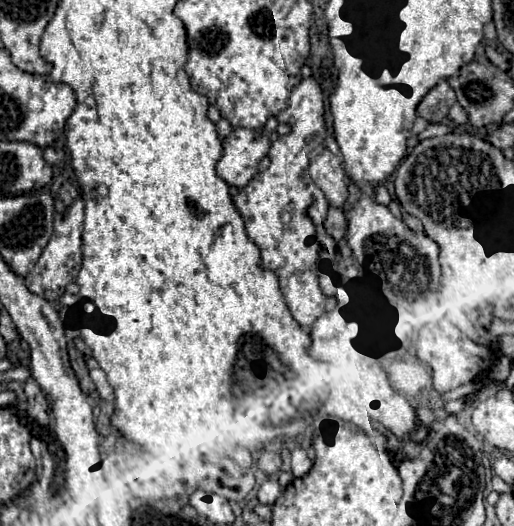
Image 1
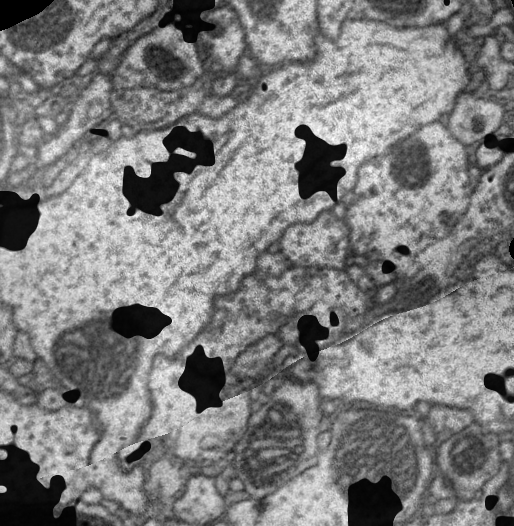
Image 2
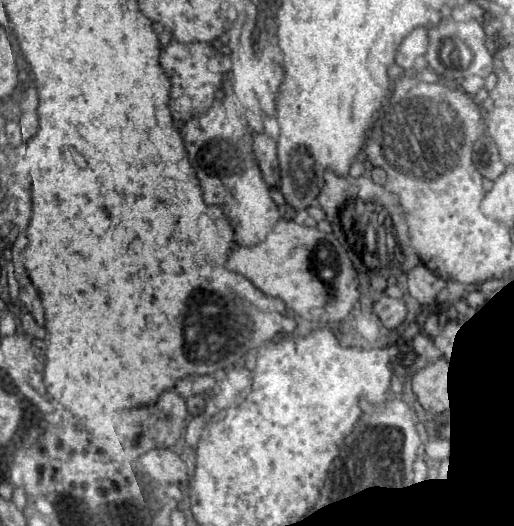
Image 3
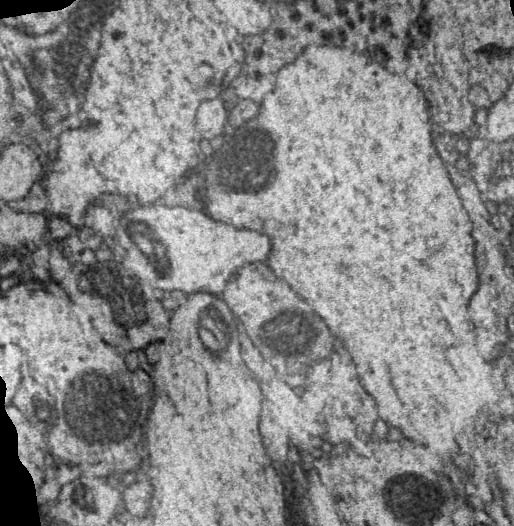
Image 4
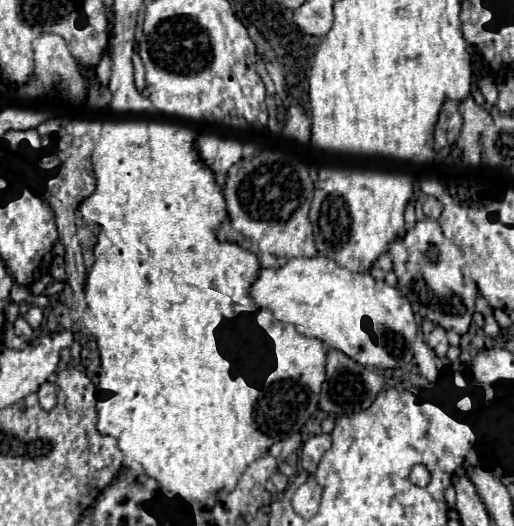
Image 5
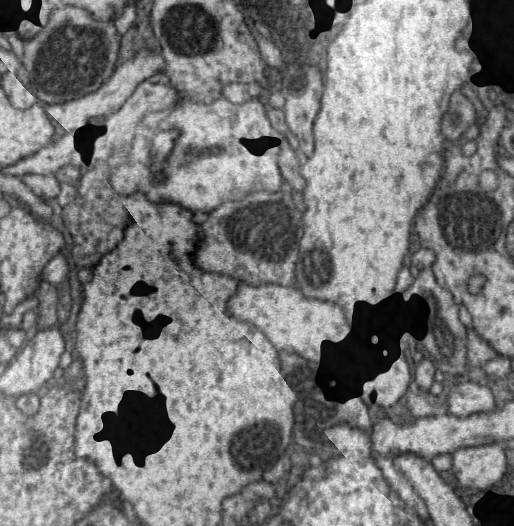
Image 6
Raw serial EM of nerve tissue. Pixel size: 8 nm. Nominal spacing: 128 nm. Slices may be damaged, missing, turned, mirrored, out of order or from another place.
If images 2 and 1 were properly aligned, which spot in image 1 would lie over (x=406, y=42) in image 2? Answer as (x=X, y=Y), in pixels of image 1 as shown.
(x=88, y=0)

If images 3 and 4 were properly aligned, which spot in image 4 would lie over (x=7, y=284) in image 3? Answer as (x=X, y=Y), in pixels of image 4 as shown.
(x=476, y=178)

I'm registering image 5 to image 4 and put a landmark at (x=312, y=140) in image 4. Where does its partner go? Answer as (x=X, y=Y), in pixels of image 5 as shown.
(x=219, y=404)

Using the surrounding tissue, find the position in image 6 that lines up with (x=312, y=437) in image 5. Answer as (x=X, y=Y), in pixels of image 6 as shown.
(x=294, y=467)

